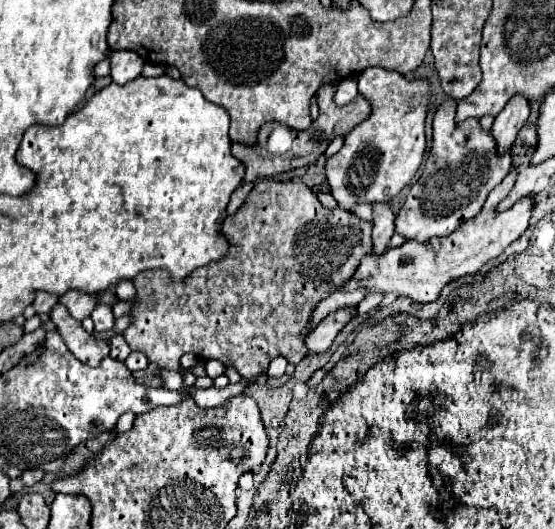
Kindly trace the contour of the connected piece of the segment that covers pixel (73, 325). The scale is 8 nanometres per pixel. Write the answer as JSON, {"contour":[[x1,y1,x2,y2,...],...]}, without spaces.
{"contour":[[61,303,55,305,55,309,51,313,51,321,57,325,57,331,63,337,69,351,79,361,87,363,89,367,97,367,101,363,101,359,105,359,109,355,109,341,97,339,93,333,87,333,81,327,81,321,73,319]]}

